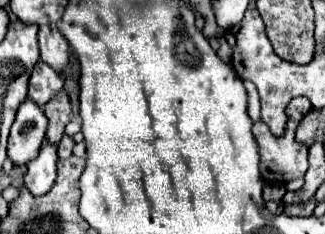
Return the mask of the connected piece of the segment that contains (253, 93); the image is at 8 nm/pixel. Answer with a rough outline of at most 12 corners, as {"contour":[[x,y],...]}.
{"contour":[[244,81],[248,93],[248,115],[260,121],[260,99],[254,83]]}

